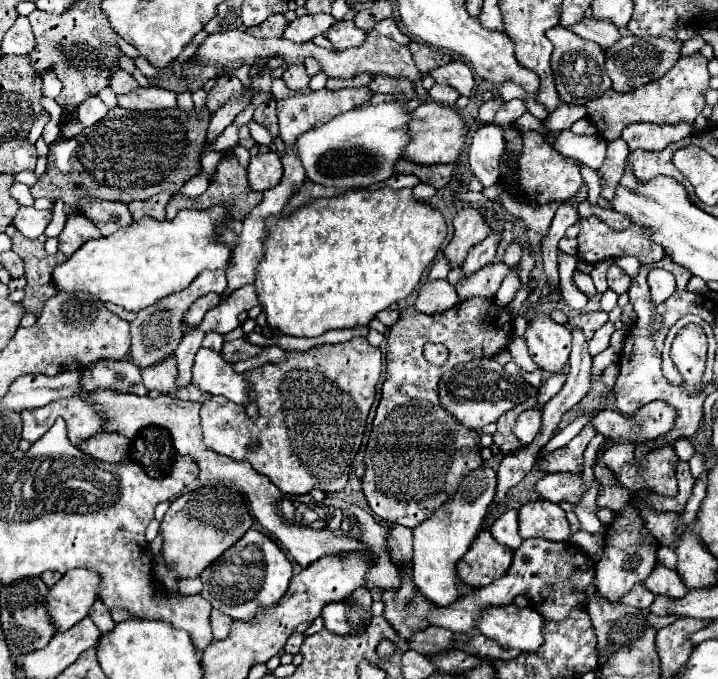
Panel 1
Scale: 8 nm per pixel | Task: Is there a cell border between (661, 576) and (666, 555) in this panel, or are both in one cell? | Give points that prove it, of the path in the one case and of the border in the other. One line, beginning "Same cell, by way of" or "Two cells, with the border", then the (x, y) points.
Two cells, with the border (657, 562), (660, 562), (662, 565), (665, 565), (666, 567), (668, 567), (668, 569), (676, 570)

